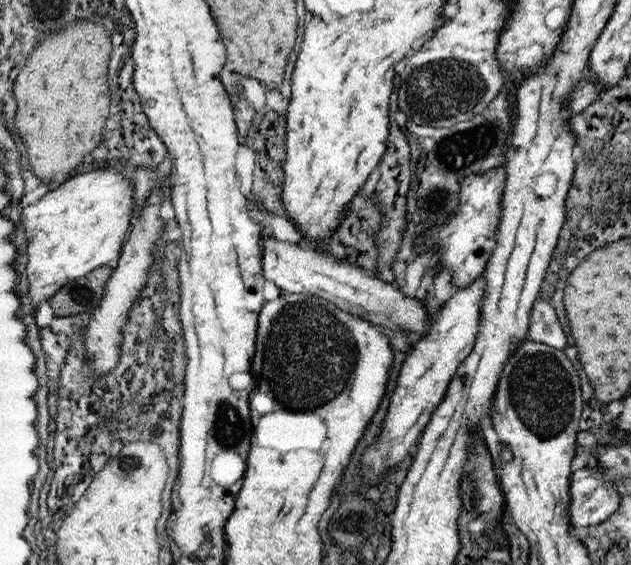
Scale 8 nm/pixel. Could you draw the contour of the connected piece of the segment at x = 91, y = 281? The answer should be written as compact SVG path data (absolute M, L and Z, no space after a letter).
M105 265L66 283L66 288L58 290L57 295L50 296L49 304L54 309L55 316L76 316L84 312L92 313L100 304L104 289L113 268Z

